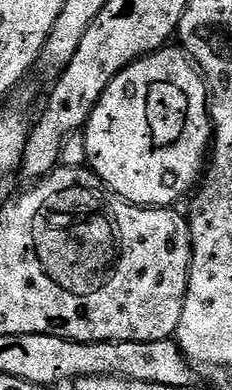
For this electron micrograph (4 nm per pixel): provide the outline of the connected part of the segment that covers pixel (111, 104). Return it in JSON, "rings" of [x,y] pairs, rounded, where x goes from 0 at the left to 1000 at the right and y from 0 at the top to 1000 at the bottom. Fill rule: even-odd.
{"rings":[[[776,123],[685,126],[638,146],[573,159],[470,215],[461,233],[444,233],[362,326],[379,431],[401,431],[405,449],[478,492],[509,495],[487,500],[526,518],[634,536],[759,528],[759,515],[853,472],[892,423],[892,395],[905,390],[918,349],[918,323],[901,305],[905,246],[862,185]]]}

